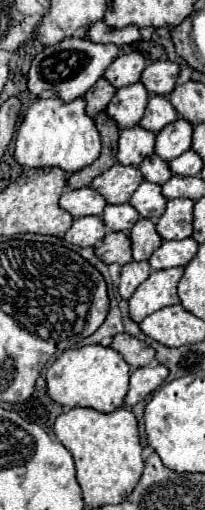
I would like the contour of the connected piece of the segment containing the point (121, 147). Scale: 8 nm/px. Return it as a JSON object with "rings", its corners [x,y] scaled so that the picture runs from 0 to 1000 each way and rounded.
{"rings":[[[683,247],[595,255],[566,298],[576,318],[605,325],[683,325],[712,306],[751,302],[751,271],[741,259],[702,259]]]}

